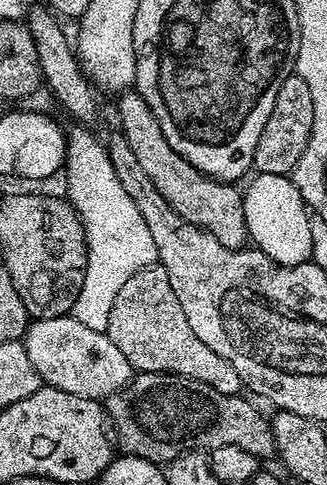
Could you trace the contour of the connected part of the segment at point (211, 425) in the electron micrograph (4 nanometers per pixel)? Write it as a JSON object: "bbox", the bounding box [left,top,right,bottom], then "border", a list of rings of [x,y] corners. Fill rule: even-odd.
{"bbox":[103,372,277,466],"border":[[[137,372],[125,387],[105,397],[103,411],[111,425],[116,447],[126,456],[138,456],[158,466],[168,465],[170,460],[184,452],[212,450],[219,446],[239,446],[258,458],[272,457],[277,447],[270,417],[264,416],[252,404],[252,399],[244,400],[243,397],[241,394],[224,396],[203,382],[175,376],[171,372]]]}

